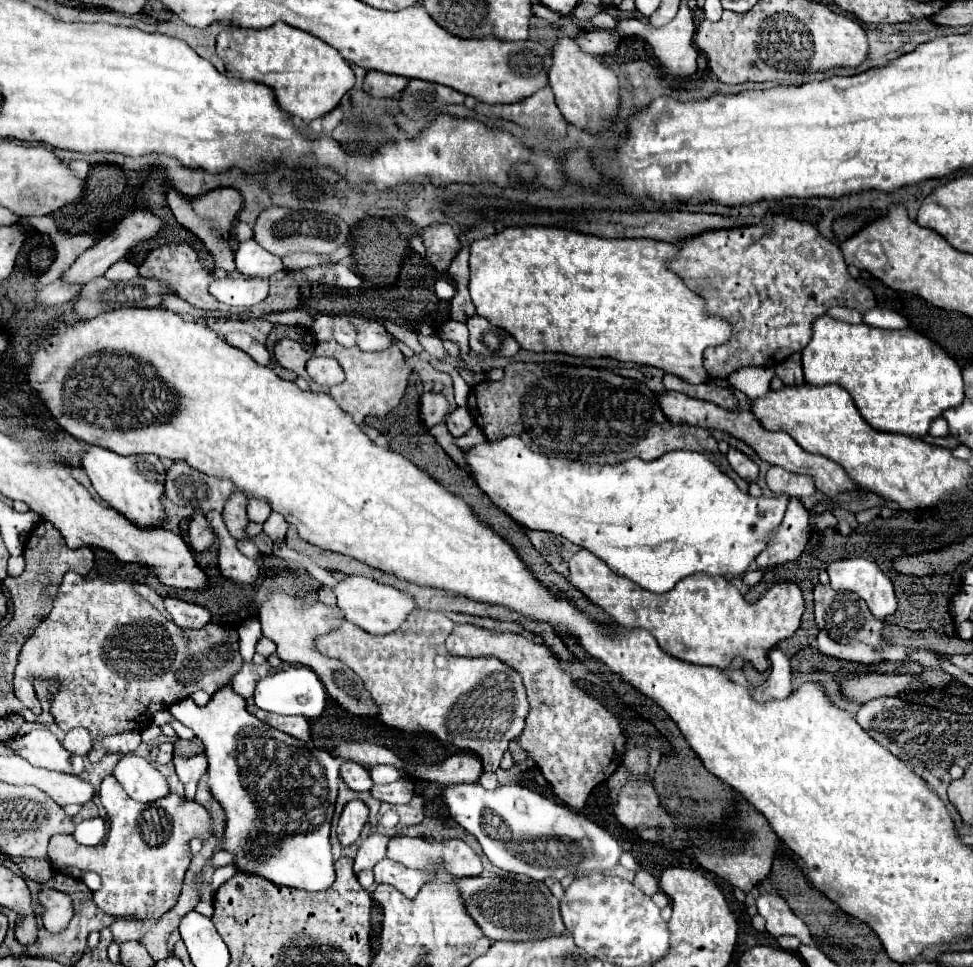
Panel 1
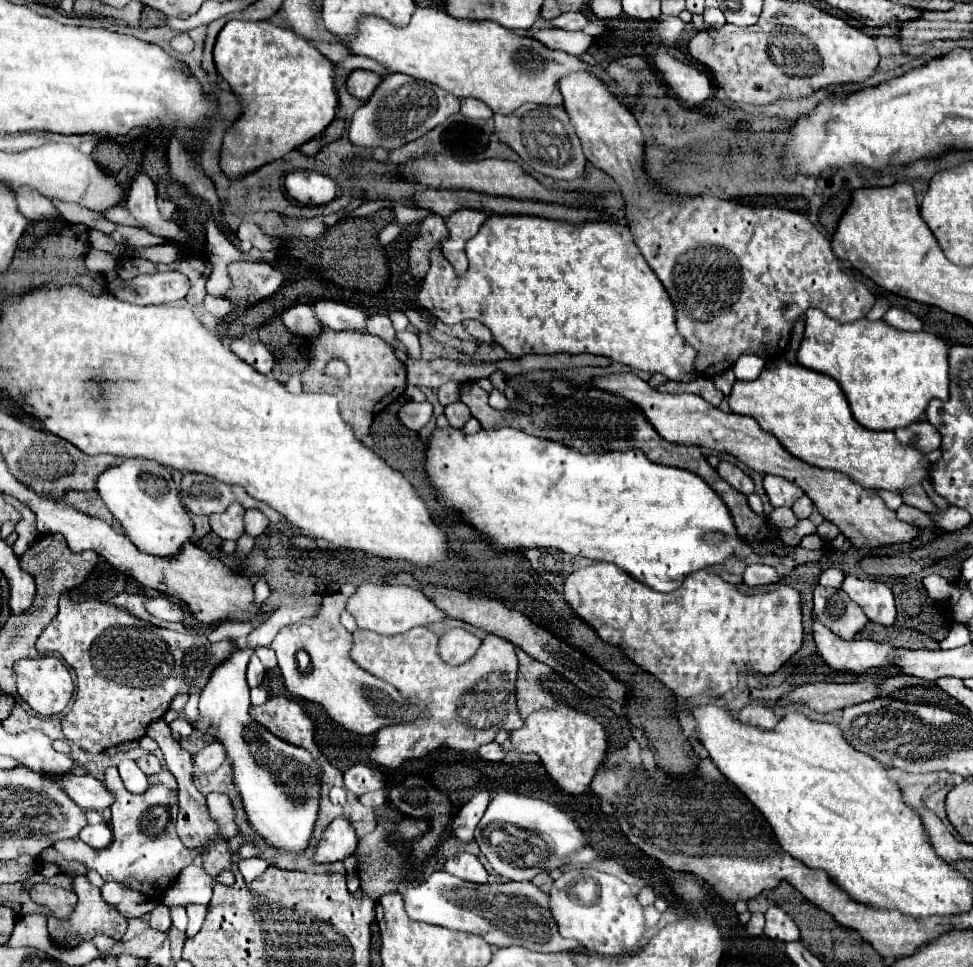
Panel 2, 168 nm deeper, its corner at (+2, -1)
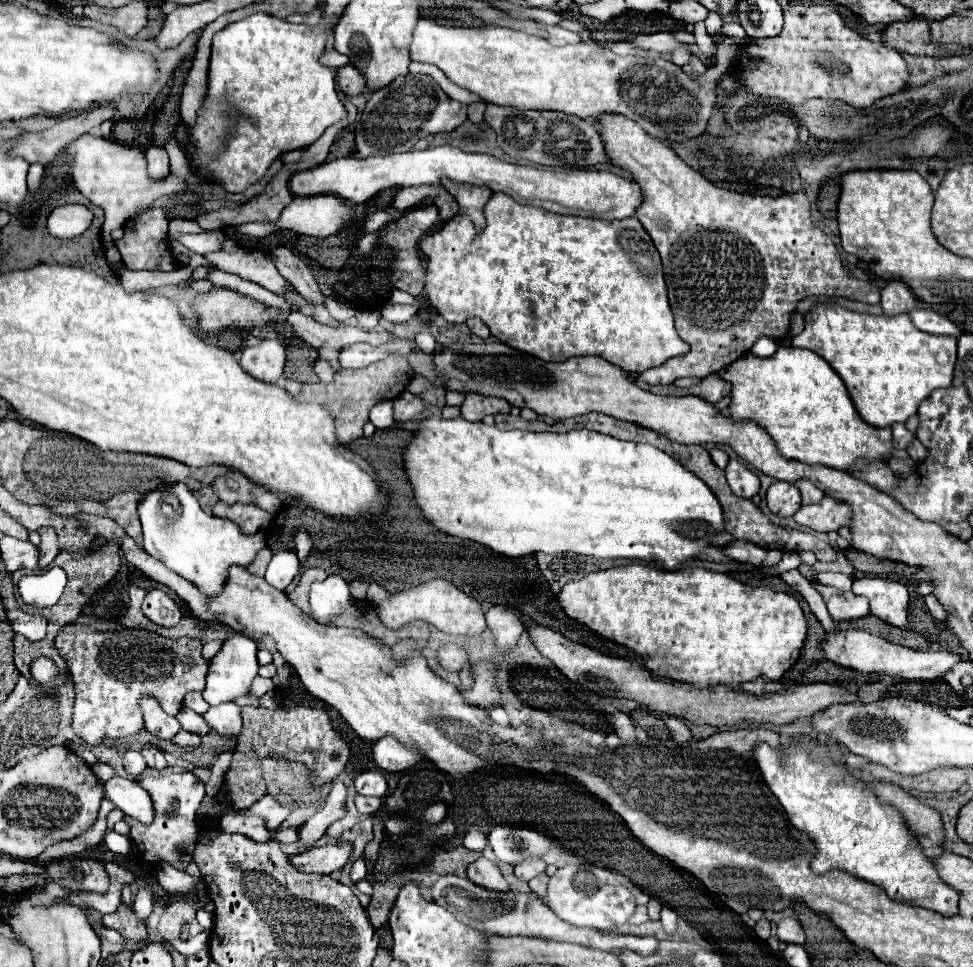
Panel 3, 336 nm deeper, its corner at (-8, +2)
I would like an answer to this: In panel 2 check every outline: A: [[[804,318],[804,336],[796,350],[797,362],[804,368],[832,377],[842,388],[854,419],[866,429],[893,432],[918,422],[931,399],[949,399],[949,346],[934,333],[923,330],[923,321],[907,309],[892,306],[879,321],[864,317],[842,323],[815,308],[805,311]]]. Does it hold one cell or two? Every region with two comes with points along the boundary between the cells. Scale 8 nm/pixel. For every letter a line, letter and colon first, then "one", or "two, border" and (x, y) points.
A: two, border (882, 320), (901, 330), (922, 330)

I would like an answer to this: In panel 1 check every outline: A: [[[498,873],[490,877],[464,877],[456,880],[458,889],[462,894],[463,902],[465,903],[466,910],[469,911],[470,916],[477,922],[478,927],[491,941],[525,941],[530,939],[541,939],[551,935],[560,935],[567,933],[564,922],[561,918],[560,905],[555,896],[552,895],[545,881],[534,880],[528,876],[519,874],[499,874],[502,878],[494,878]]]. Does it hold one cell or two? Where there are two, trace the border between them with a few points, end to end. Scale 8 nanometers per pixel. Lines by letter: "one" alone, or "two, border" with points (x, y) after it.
A: one

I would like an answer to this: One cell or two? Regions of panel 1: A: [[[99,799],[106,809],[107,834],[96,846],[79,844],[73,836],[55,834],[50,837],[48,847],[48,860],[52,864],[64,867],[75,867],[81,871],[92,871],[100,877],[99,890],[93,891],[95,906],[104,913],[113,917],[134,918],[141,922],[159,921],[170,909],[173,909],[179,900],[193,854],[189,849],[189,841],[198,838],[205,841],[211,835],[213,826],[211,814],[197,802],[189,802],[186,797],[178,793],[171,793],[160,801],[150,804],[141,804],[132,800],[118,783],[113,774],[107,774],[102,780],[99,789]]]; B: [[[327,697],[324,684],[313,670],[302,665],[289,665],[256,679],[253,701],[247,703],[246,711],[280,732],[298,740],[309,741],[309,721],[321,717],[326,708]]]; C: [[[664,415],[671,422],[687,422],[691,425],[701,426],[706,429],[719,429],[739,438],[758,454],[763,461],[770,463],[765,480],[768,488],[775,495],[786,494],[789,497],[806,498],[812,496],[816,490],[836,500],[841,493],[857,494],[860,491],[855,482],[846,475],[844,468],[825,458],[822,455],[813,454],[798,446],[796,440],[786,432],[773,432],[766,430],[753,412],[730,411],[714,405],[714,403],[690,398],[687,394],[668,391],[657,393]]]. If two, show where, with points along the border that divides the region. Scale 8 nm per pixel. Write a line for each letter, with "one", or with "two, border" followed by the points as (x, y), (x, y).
A: one
B: two, border (251, 702), (264, 710), (284, 715), (300, 715), (308, 721)
C: two, border (771, 465), (781, 466), (795, 473), (805, 473), (813, 480), (817, 489)

